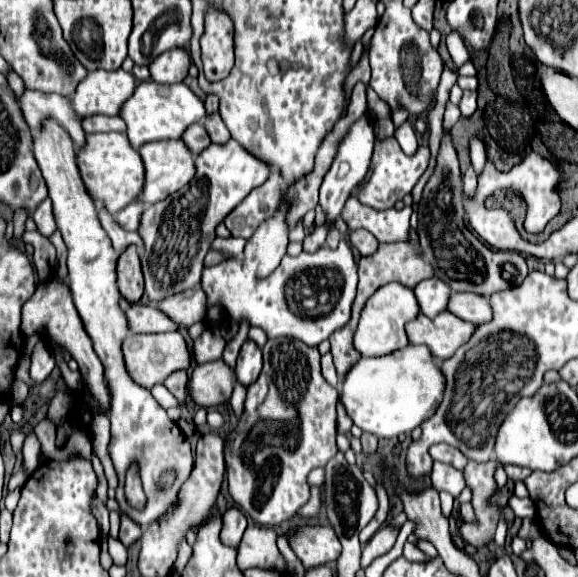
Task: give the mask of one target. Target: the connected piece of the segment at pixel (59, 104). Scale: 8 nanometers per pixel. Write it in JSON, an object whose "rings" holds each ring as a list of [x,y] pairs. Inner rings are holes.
{"rings":[[[26,89],[20,105],[24,119],[32,131],[40,131],[46,119],[56,119],[58,125],[62,125],[72,137],[76,149],[82,149],[82,145],[86,143],[86,131],[82,129],[84,117],[74,113],[74,105],[68,97]]]}

